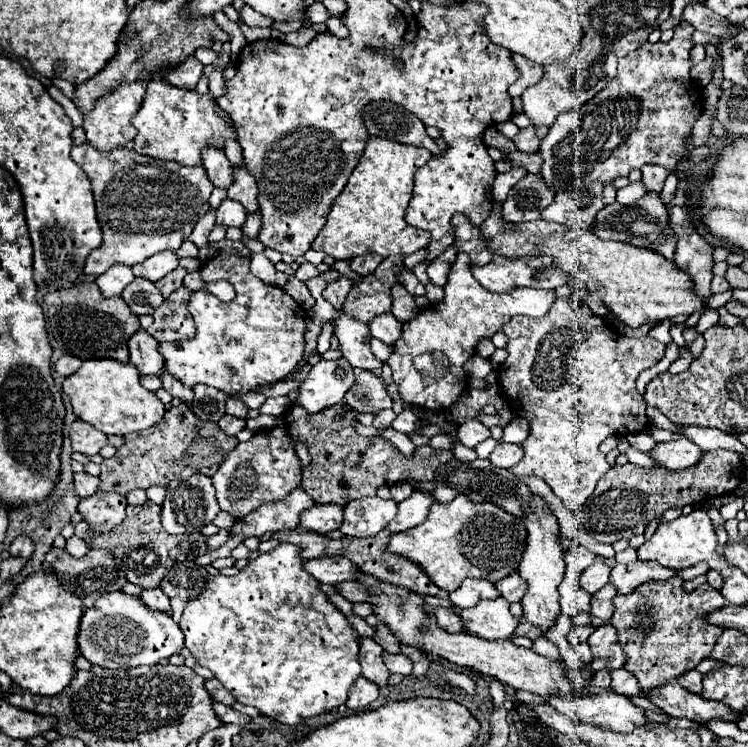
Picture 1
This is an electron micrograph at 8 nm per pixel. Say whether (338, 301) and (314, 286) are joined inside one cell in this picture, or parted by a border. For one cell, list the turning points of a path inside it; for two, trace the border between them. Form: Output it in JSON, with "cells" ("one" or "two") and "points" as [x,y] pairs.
{"cells":"two","points":[[324,291],[324,289],[328,286],[328,283],[335,281],[336,279],[338,279],[338,277],[341,277],[341,275]]}

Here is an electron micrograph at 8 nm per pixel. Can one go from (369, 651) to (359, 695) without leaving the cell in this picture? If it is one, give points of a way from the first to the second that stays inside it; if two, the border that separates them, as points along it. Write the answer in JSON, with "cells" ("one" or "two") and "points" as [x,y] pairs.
{"cells":"two","points":[[362,676],[364,676],[368,681],[376,683],[376,685],[378,685],[378,687],[381,687],[382,689]]}

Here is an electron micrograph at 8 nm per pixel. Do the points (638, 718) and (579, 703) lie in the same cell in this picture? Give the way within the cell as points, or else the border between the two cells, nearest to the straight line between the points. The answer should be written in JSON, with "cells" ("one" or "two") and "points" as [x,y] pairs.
{"cells":"one","points":[[609,707]]}

